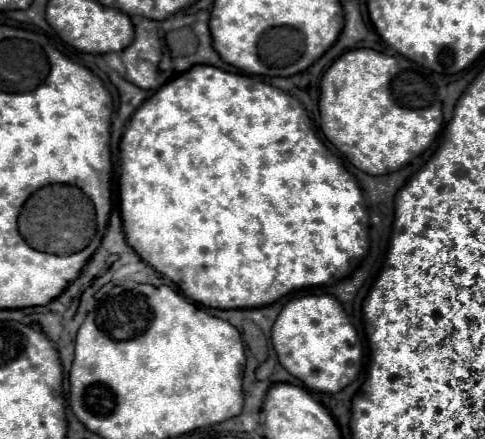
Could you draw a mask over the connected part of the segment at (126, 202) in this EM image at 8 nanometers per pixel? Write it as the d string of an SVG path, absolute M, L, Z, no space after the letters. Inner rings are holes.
M197 64L177 78L169 80L165 86L161 86L161 90L157 90L135 110L129 120L129 130L125 130L121 138L120 159L120 215L129 246L159 274L173 280L189 300L199 302L207 308L259 308L273 304L279 298L298 290L334 285L352 274L355 266L350 265L351 260L362 261L363 244L367 250L369 216L355 176L351 176L343 168L339 158L331 154L331 150L317 138L313 122L309 120L303 104L295 96L253 76ZM319 240L333 240L333 246L321 248Z

